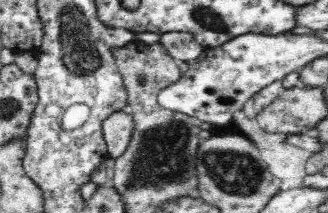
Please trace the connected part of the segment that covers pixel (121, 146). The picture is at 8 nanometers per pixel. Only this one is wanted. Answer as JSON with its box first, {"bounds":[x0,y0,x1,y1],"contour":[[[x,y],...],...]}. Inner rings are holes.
{"bounds":[101,109,133,160],"contour":[[[127,109],[112,112],[103,121],[101,130],[108,149],[108,157],[116,160],[126,151],[132,128],[133,121]]]}

